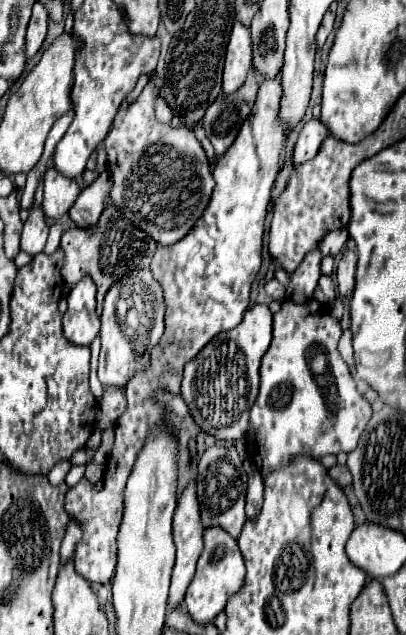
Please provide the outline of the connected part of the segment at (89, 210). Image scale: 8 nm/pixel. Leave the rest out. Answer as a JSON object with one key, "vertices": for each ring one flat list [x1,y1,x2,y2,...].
{"vertices":[[102,171,92,185,84,187,76,203,70,207,68,211,70,219,78,227,92,227,98,221,104,209,104,199,110,195,110,191,112,191,112,177,108,171]]}

